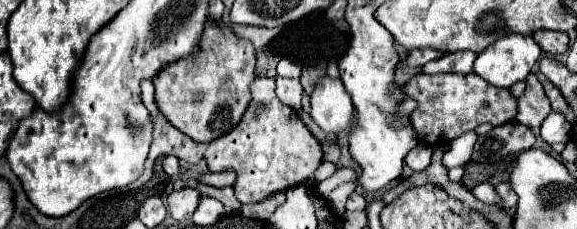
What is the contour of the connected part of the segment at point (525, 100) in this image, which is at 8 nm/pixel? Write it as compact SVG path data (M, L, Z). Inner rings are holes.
M534 72L526 78L526 90L518 98L518 116L516 122L526 124L530 128L540 128L546 116L550 114L550 100L544 94L544 88Z

